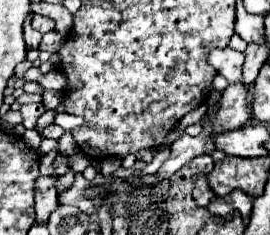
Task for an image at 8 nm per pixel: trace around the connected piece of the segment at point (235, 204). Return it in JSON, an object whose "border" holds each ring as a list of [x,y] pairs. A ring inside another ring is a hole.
{"border":[[[234,190],[228,198],[218,198],[216,202],[222,208],[226,208],[226,212],[238,210],[244,218],[248,218],[250,216],[250,210],[252,210],[252,198],[248,194],[244,194],[242,190]]]}

